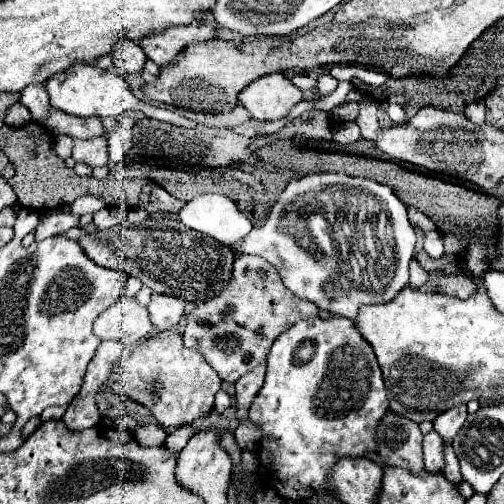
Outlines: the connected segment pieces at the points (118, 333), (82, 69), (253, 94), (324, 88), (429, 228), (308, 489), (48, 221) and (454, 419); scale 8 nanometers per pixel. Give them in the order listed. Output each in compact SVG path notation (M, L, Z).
M120 298L104 310L94 322L94 334L100 340L120 340L134 344L152 332L148 312L132 298Z
M76 62L74 66L70 66L70 70L64 70L64 74L54 74L52 78L48 78L44 82L44 88L48 92L50 104L56 110L62 110L62 112L72 114L72 116L82 116L82 118L120 116L126 110L142 110L146 116L158 118L158 110L152 108L150 104L138 100L132 94L132 90L128 88L128 84L116 72L100 70L98 66L92 66L92 64Z
M274 72L254 80L242 94L238 102L252 114L254 120L278 120L288 114L292 106L302 100L302 90L298 90L284 74Z
M322 74L322 76L318 76L316 82L318 82L318 84L316 84L316 90L318 90L322 96L332 94L332 92L336 90L336 86L338 86L338 80L332 78L330 74Z
M408 206L408 218L410 218L410 224L412 224L416 230L424 232L424 234L438 230L438 226L436 226L426 214L422 214L420 210L416 210L416 208L412 208L412 206Z
M332 316L332 318L306 318L296 322L292 328L288 328L282 336L276 338L276 342L270 348L268 354L268 372L266 372L266 380L264 386L260 388L260 392L256 394L252 406L250 406L250 418L260 424L262 428L262 450L260 450L260 480L266 482L266 486L272 486L280 496L288 498L288 500L306 500L314 494L324 494L324 486L326 486L326 476L330 472L330 468L334 466L334 462L342 456L362 456L366 452L374 452L376 450L376 442L374 442L374 430L378 426L378 420L382 418L382 414L386 414L388 410L388 400L386 400L386 390L384 390L384 382L382 382L382 372L380 366L376 362L376 356L372 352L372 348L368 346L368 342L362 338L362 334L358 332L358 328L354 326L352 320L342 318L342 316Z
M57 210L52 211L45 217L44 215L40 215L39 224L35 230L35 241L40 242L48 237L63 234L70 228L79 227L79 219L80 219L79 216L74 216L72 214L68 214L63 211L60 212Z
M458 404L452 406L450 410L442 412L436 420L434 420L434 430L444 438L444 442L452 442L452 438L456 436L456 432L462 428L464 420L466 420L466 404Z

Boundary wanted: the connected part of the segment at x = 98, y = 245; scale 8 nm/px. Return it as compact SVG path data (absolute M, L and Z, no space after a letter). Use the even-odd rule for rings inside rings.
M148 218L134 228L106 228L96 234L86 234L78 242L98 266L120 270L138 278L152 292L174 294L188 304L206 302L206 298L220 294L234 264L234 252L228 246L214 242L208 234L198 234L182 226L176 218Z

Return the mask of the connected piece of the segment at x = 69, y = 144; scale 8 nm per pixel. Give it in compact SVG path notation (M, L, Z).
M56 136L56 140L54 140L54 150L56 150L56 154L60 154L60 158L72 156L74 142L76 142L76 140L72 140L70 136Z

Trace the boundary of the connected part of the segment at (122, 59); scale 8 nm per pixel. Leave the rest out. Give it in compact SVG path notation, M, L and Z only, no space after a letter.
M120 40L114 46L111 56L116 67L123 73L142 72L144 62L146 62L144 50L132 40Z

